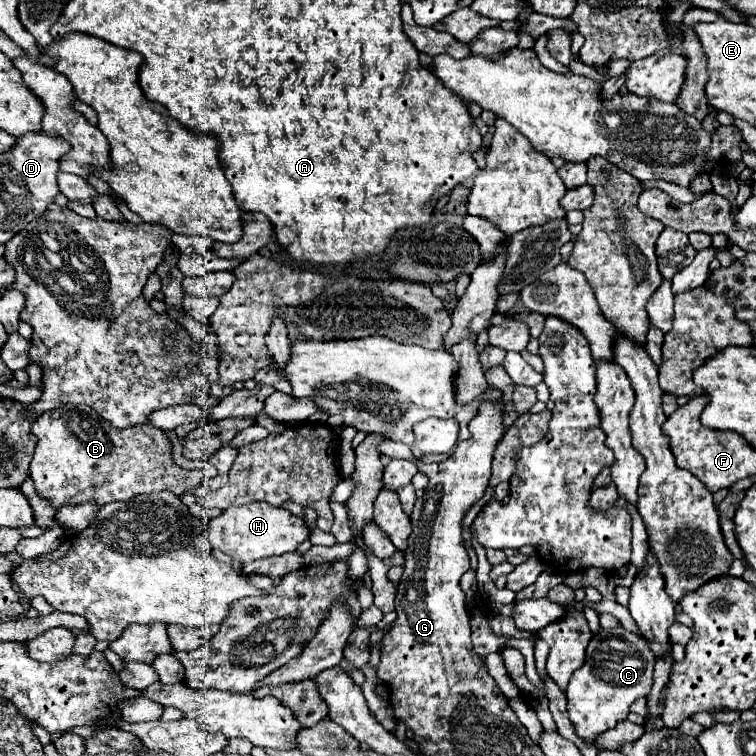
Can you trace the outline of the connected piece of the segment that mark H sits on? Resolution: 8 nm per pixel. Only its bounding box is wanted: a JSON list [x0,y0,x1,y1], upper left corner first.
[206,502,310,564]

